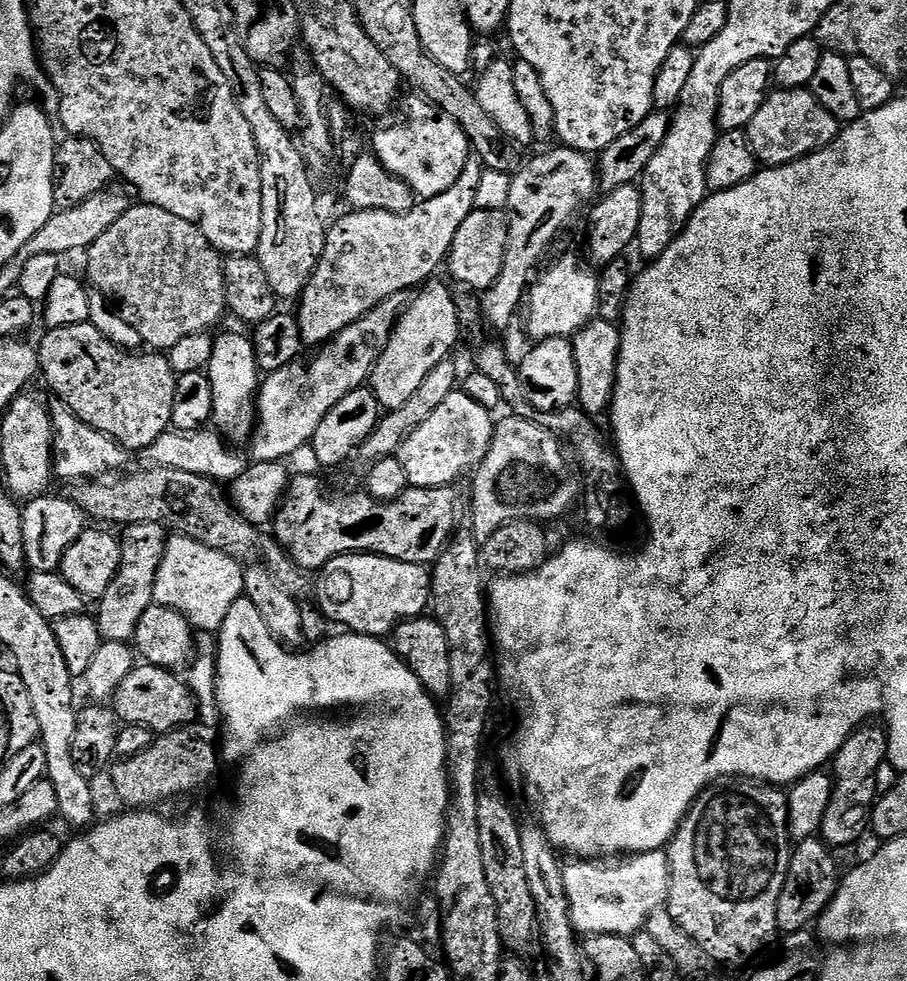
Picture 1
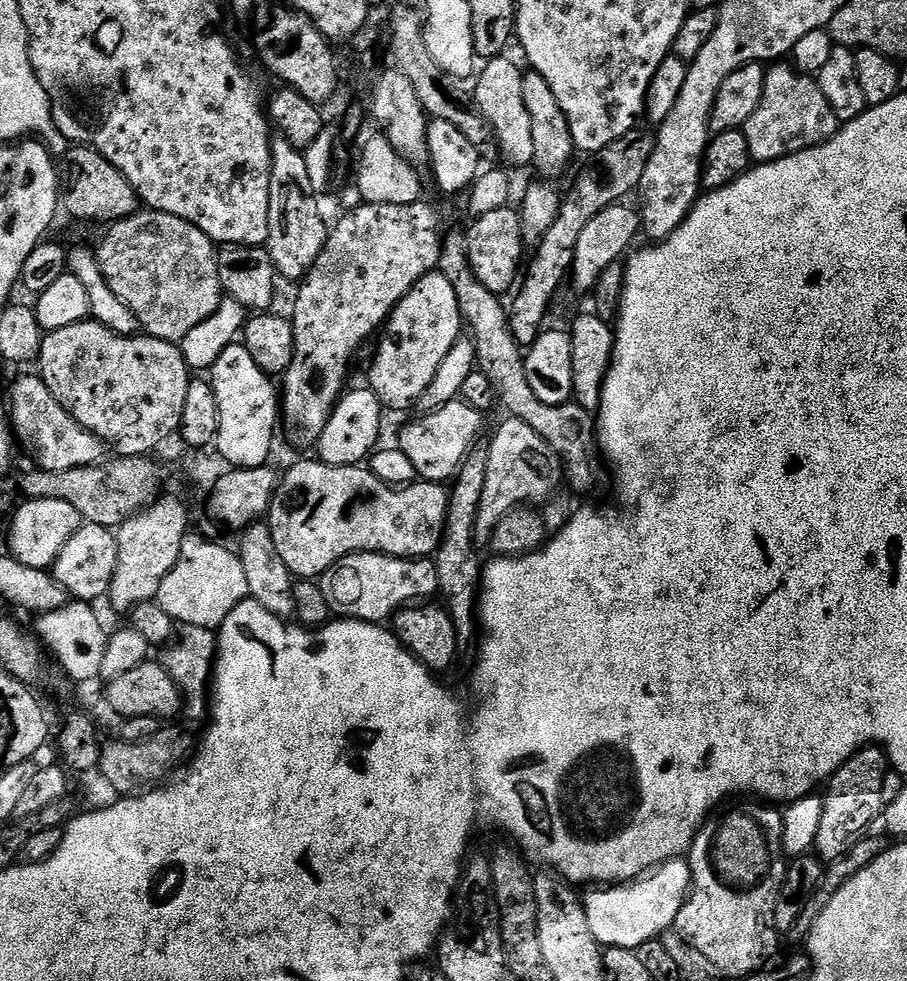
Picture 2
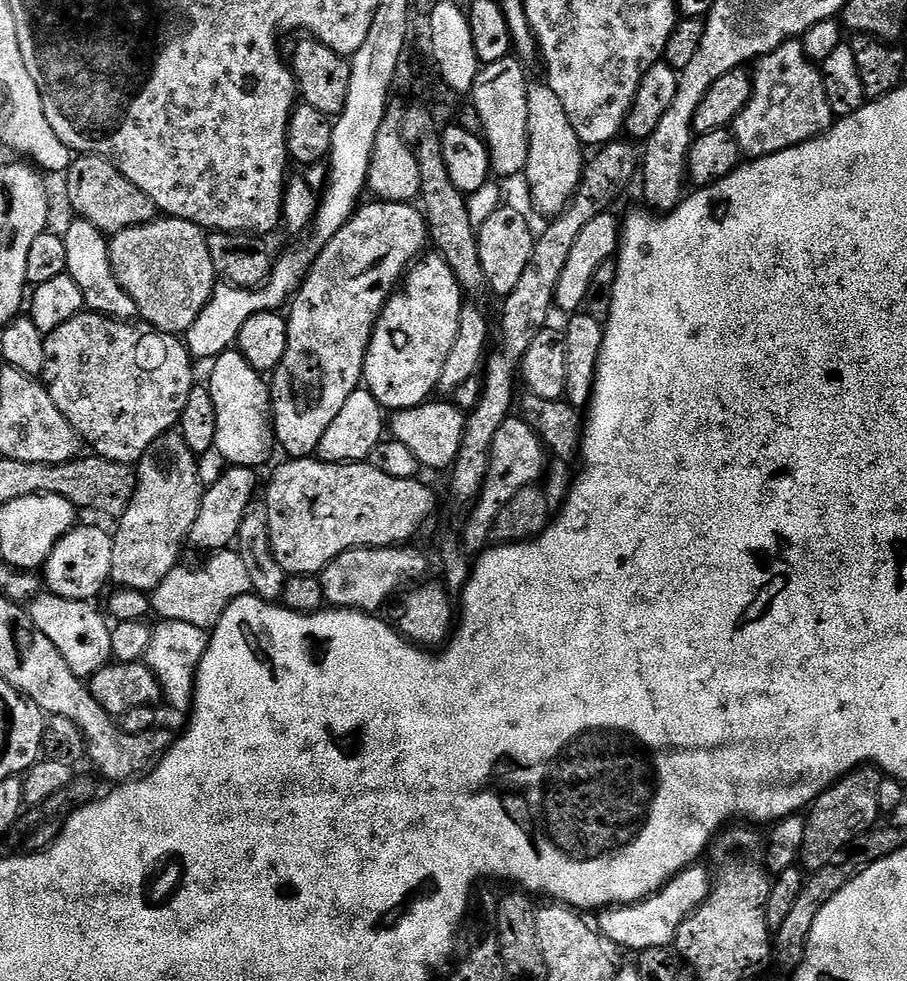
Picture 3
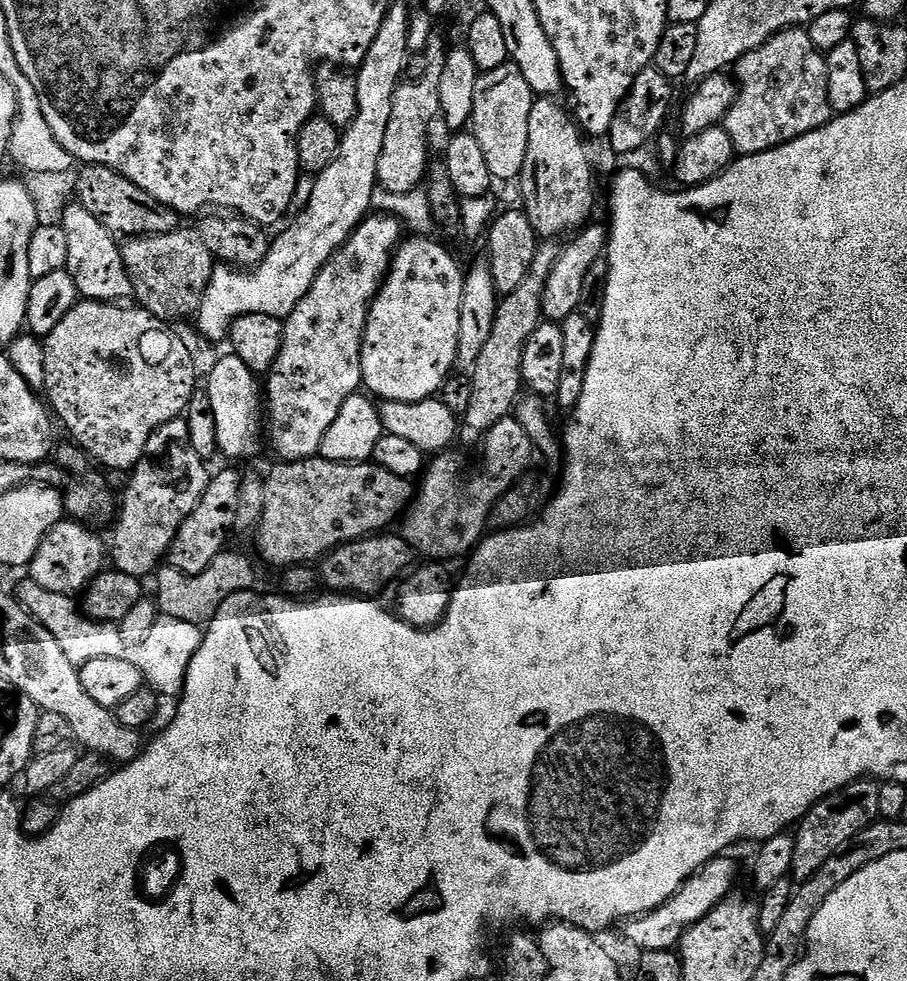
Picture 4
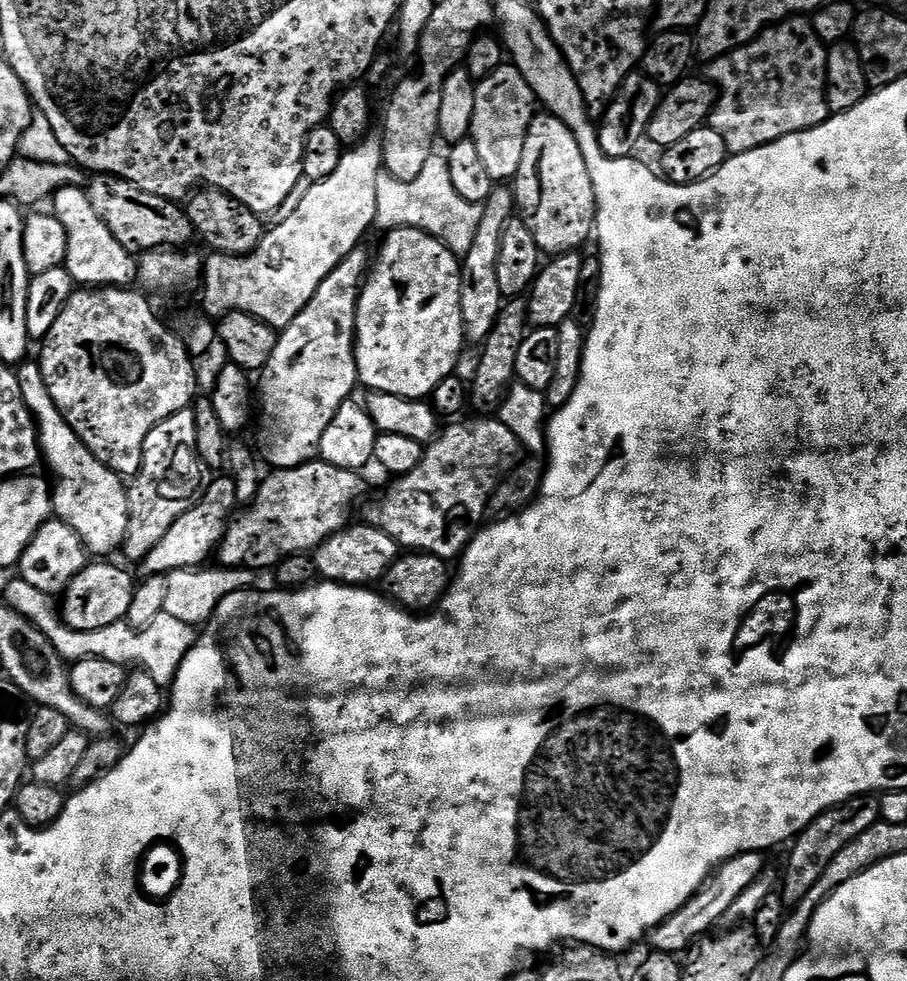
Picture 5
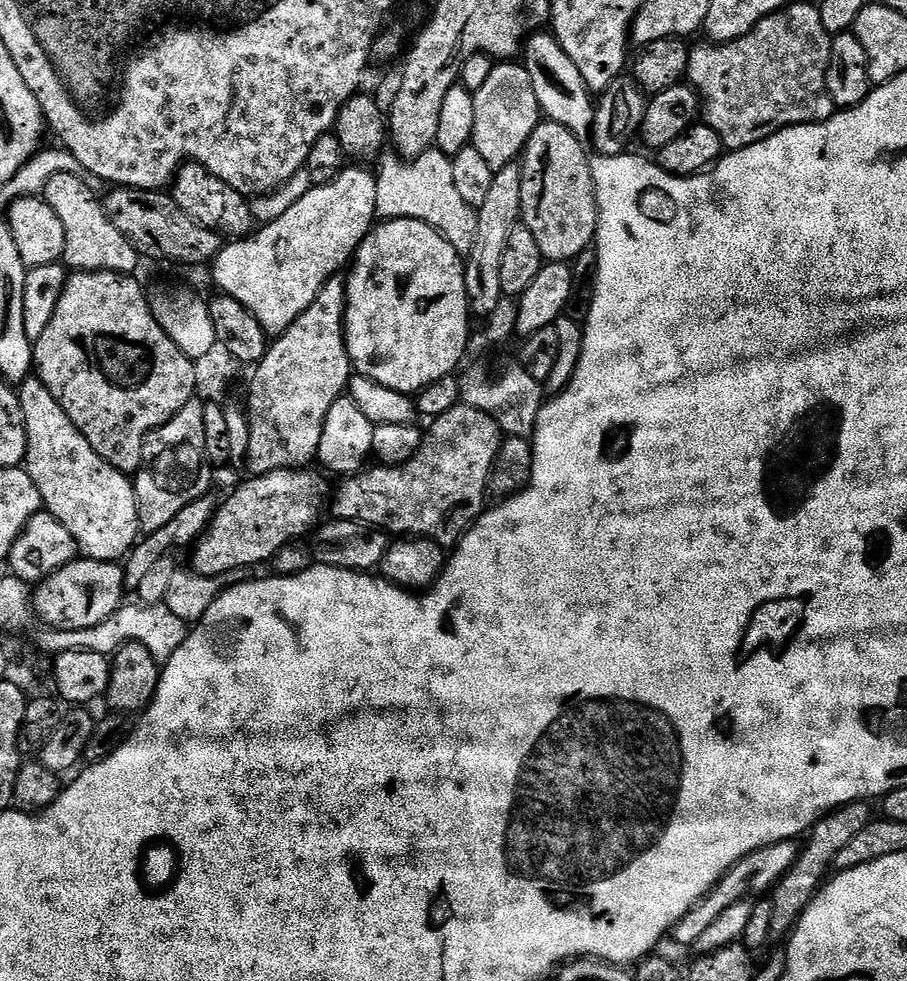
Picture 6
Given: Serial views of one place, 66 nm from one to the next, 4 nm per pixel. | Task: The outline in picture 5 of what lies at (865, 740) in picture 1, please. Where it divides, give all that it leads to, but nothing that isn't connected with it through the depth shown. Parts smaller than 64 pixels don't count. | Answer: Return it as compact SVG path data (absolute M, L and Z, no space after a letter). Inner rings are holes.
M872 794L855 796L814 818L814 822L810 822L810 826L806 826L806 830L802 830L790 844L792 853L788 856L784 872L782 868L782 899L785 905L795 906L802 902L802 898L806 898L810 891L810 886L814 886L814 882L822 878L822 870L830 866L830 858L834 858L834 854L842 850L842 846L850 846L850 842L854 842L854 838L858 838L862 830L870 830L870 826L874 826L879 820L880 802Z

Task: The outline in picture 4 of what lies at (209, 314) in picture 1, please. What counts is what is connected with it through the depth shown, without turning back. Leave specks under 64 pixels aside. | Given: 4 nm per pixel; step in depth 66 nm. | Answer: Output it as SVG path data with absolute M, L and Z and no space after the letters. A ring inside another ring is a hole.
M181 226L174 232L157 236L137 236L123 245L124 268L130 274L132 294L135 303L145 308L152 316L165 322L184 320L195 317L202 306L202 298L206 294L206 286L212 277L214 261L210 250L206 250L206 242L202 242L199 231L192 232L187 226Z

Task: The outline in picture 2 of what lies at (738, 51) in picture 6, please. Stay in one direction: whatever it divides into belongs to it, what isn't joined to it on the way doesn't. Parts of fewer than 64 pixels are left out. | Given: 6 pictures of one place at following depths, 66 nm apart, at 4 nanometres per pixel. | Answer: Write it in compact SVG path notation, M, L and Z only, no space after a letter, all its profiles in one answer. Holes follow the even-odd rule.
M776 62L764 73L764 89L762 100L758 110L750 114L750 120L743 126L743 134L746 138L746 146L750 146L750 154L753 161L767 162L769 160L781 160L792 152L798 152L801 148L812 148L815 144L823 144L836 132L838 121L830 110L830 102L822 95L822 90L816 85L811 75L801 74L788 62Z

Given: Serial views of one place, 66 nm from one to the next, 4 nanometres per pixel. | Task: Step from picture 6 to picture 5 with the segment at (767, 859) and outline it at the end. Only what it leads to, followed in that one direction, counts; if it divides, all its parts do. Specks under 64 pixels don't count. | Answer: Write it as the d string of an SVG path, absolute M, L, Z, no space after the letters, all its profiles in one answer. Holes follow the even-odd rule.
M740 852L725 864L720 865L709 876L707 882L673 916L668 916L658 927L652 929L650 941L652 940L653 945L651 947L657 952L687 953L693 942L713 931L714 925L722 918L722 914L726 914L726 910L730 910L731 904L738 899L738 894L742 894L742 890L746 890L750 882L758 879L766 867L764 859L766 856L762 852Z

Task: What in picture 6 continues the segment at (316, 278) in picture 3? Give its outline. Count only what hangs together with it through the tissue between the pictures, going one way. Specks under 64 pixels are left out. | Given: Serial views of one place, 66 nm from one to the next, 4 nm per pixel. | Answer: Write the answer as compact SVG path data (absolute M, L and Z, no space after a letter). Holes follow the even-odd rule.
M330 278L325 284L322 286L322 290L317 294L314 298L314 302L310 302L310 306L307 310L305 310L296 321L294 321L289 328L283 334L277 335L275 339L271 341L268 352L265 356L262 357L260 363L255 365L254 371L256 372L252 376L252 385L248 388L248 404L246 403L246 411L248 413L248 421L250 422L250 450L248 451L248 459L246 461L247 467L252 467L251 470L255 475L261 476L262 474L266 474L267 472L273 472L274 470L286 470L287 468L304 468L305 466L311 465L308 464L311 460L315 461L320 454L320 443L322 442L322 426L326 426L326 414L330 414L330 406L334 406L334 402L338 399L338 397L345 395L346 389L348 387L348 381L352 379L354 375L354 369L352 366L352 360L348 357L348 347L346 346L346 342L344 341L344 307L346 306L346 294L348 293L348 289L346 287L345 281L340 278Z

